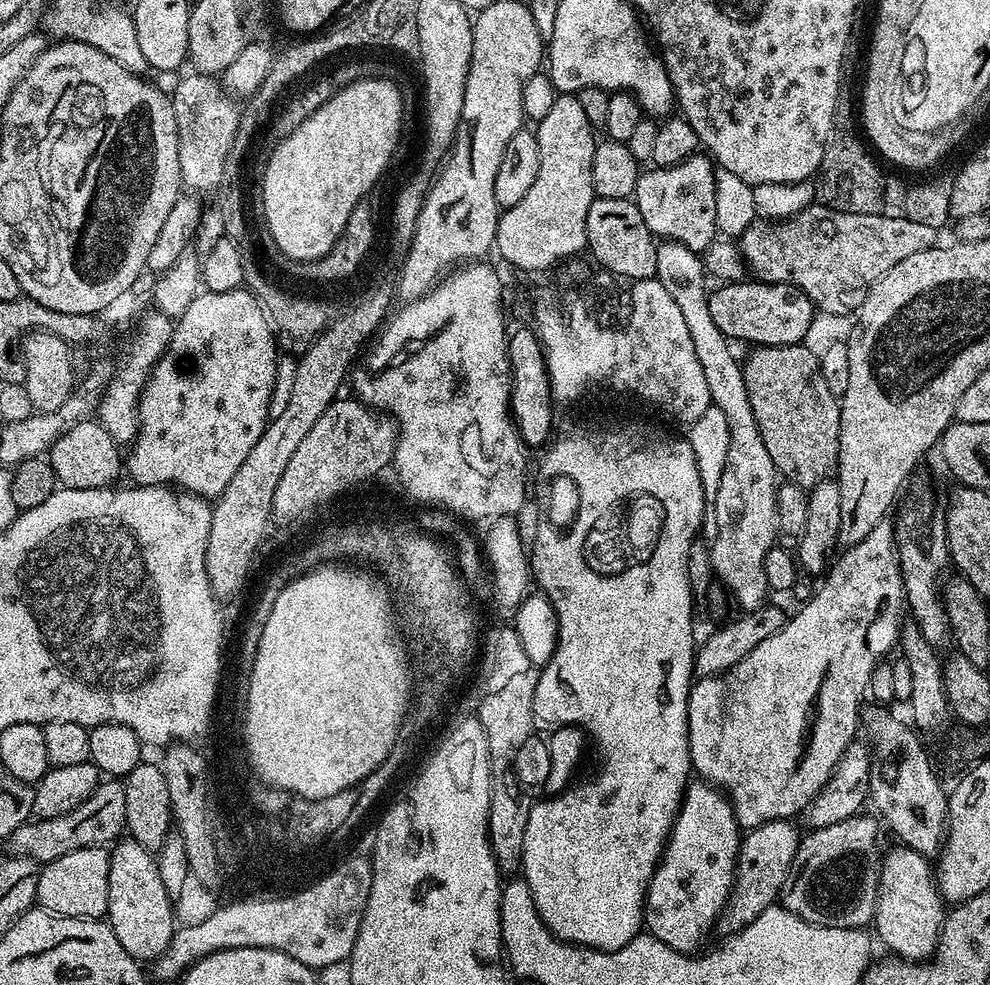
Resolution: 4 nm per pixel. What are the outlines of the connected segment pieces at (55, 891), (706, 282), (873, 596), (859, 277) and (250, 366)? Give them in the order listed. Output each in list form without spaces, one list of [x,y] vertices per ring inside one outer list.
[[[107,847],[83,848],[62,858],[47,861],[40,869],[36,904],[55,916],[69,916],[79,920],[99,920],[108,915],[110,898],[110,852]]]
[[[671,242],[657,243],[656,257],[658,266],[654,279],[662,282],[670,298],[674,298],[686,327],[690,329],[694,354],[698,354],[698,362],[702,365],[712,404],[726,414],[726,422],[730,426],[730,446],[726,450],[722,482],[710,504],[711,512],[718,518],[718,538],[714,538],[710,552],[712,568],[725,593],[740,610],[751,610],[761,607],[770,596],[764,563],[766,554],[777,543],[780,531],[780,507],[776,501],[778,473],[774,462],[770,462],[766,442],[762,442],[762,434],[754,422],[754,410],[750,406],[750,394],[746,394],[741,361],[736,361],[729,337],[724,336],[722,330],[714,326],[714,318],[710,318],[710,280],[705,273],[703,259],[694,250]]]
[[[885,522],[874,526],[862,542],[851,545],[844,553],[840,561],[839,558],[829,567],[822,583],[815,589],[815,595],[799,605],[800,613],[796,617],[789,619],[778,630],[778,634],[770,634],[766,642],[758,642],[742,662],[735,664],[730,670],[726,670],[719,675],[700,676],[695,681],[688,695],[688,749],[692,766],[701,781],[707,782],[720,789],[727,796],[728,801],[732,803],[732,809],[736,815],[736,821],[740,823],[741,829],[751,830],[769,824],[775,820],[792,820],[799,817],[804,809],[808,807],[810,801],[826,786],[832,771],[838,766],[846,746],[854,739],[857,739],[858,729],[862,724],[862,705],[866,693],[869,691],[871,682],[871,672],[878,667],[878,662],[883,661],[884,655],[891,648],[897,647],[900,639],[900,629],[902,619],[900,615],[905,615],[906,601],[904,598],[904,583],[900,573],[900,563],[896,553],[896,538],[894,528],[891,523]]]
[[[813,202],[809,208],[803,208],[798,214],[786,217],[785,220],[777,220],[769,222],[763,218],[757,219],[756,223],[751,224],[744,233],[738,237],[740,252],[744,256],[744,263],[750,269],[751,275],[755,279],[766,284],[793,284],[795,288],[801,288],[802,291],[807,292],[811,298],[813,305],[817,309],[820,308],[824,312],[829,312],[832,316],[844,316],[847,312],[855,313],[861,302],[866,298],[869,288],[874,282],[878,282],[878,278],[882,278],[882,274],[886,274],[886,270],[894,270],[894,266],[898,266],[898,262],[903,262],[905,258],[910,258],[910,254],[918,254],[927,248],[937,247],[938,240],[937,229],[925,226],[923,223],[906,221],[903,218],[890,218],[881,213],[874,214],[856,214],[856,213],[842,213],[833,208],[828,208],[827,205]]]
[[[241,286],[234,290],[226,290],[225,292],[210,292],[207,290],[201,291],[196,295],[195,298],[190,302],[190,306],[186,306],[186,310],[180,317],[175,321],[172,337],[168,343],[168,349],[162,354],[162,358],[154,366],[154,370],[148,376],[146,386],[142,390],[140,395],[140,428],[136,432],[136,439],[132,441],[130,447],[126,452],[126,472],[132,475],[131,483],[136,486],[175,486],[177,489],[190,492],[194,496],[202,496],[205,498],[215,498],[222,494],[222,490],[226,490],[226,486],[230,483],[230,478],[234,478],[235,472],[238,470],[238,466],[242,466],[242,462],[246,462],[246,454],[250,454],[250,450],[254,450],[254,442],[258,442],[258,438],[262,438],[264,433],[264,427],[268,425],[270,419],[270,411],[268,407],[272,404],[272,391],[276,388],[276,352],[278,353],[278,345],[276,342],[275,335],[272,331],[272,325],[268,322],[268,317],[264,315],[264,309],[258,299],[257,293],[247,292],[247,287]]]

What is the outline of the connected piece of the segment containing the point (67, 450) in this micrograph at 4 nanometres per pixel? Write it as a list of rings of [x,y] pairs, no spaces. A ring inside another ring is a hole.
[[[95,419],[80,420],[66,430],[52,444],[46,453],[57,481],[65,488],[90,490],[106,488],[117,483],[122,476],[122,448]]]

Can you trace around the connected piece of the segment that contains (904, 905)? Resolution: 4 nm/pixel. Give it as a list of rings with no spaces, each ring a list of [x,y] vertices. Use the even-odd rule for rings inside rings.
[[[903,846],[883,853],[880,885],[876,899],[874,929],[893,957],[902,960],[926,960],[936,951],[944,926],[946,902],[936,889],[936,877],[929,857]]]

